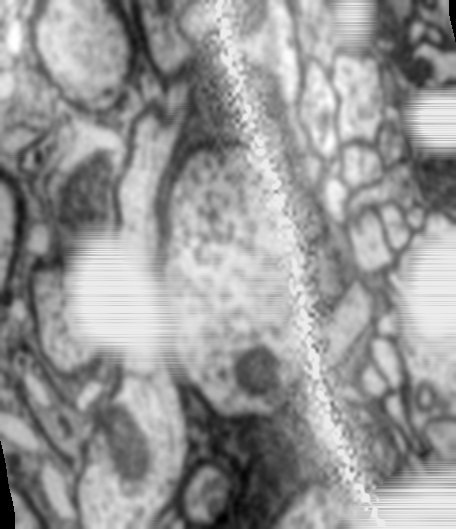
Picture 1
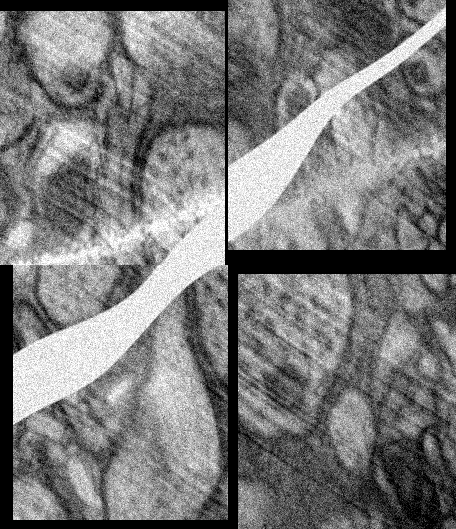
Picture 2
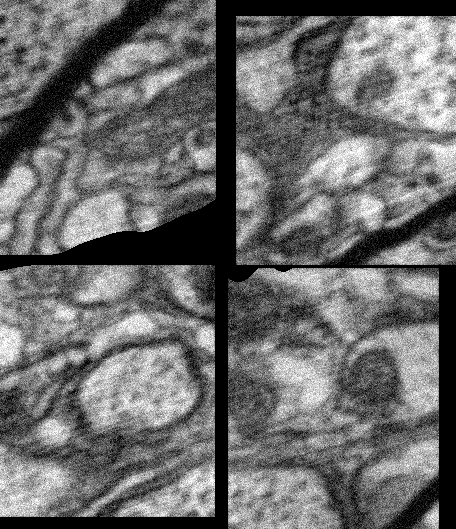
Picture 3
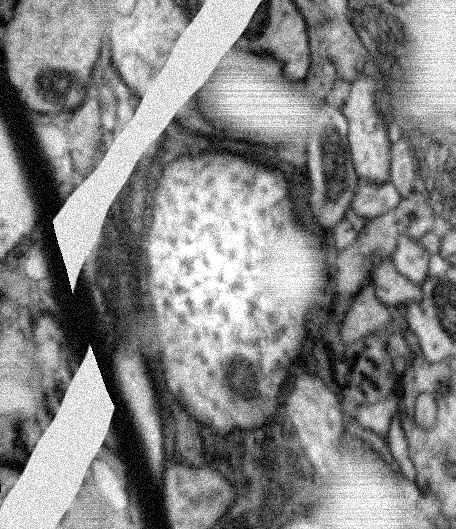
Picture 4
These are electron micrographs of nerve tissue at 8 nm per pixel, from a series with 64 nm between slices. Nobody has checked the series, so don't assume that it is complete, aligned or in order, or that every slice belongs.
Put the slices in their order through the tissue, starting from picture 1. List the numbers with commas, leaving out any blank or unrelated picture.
1, 2, 4, 3

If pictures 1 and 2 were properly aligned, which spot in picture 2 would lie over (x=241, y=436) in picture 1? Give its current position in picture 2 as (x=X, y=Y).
(x=270, y=452)

